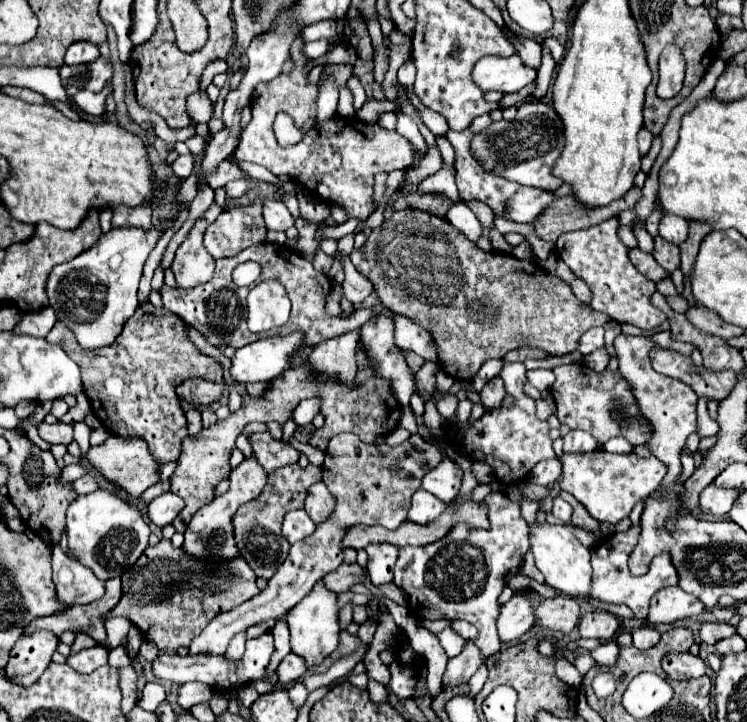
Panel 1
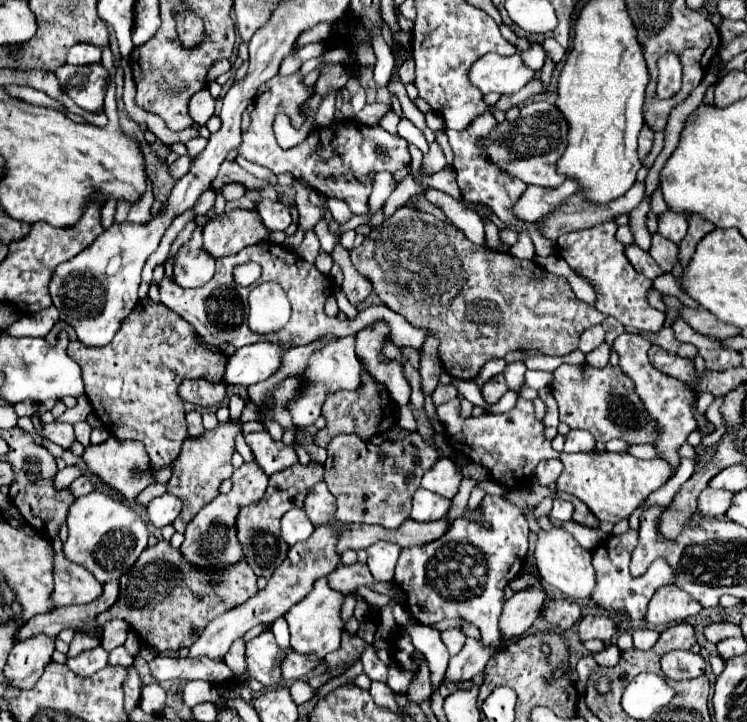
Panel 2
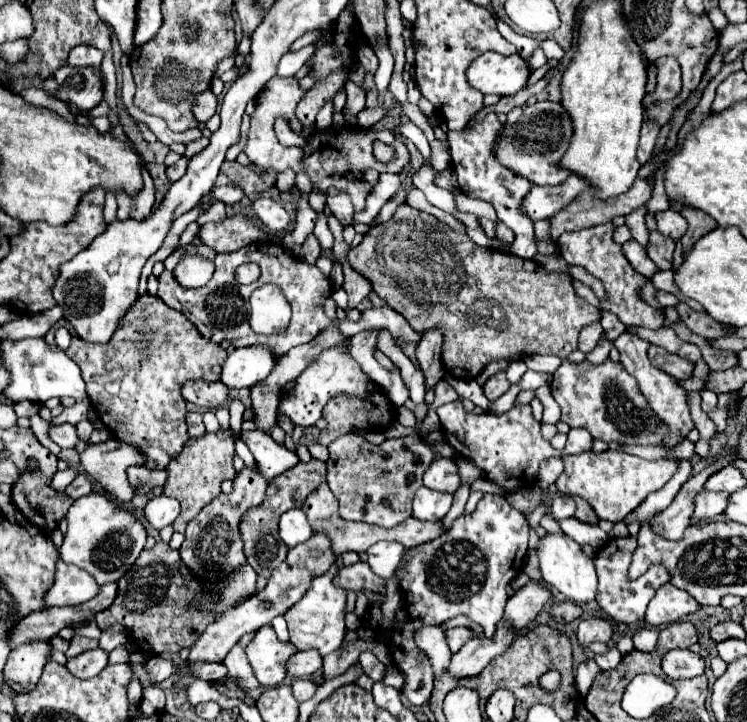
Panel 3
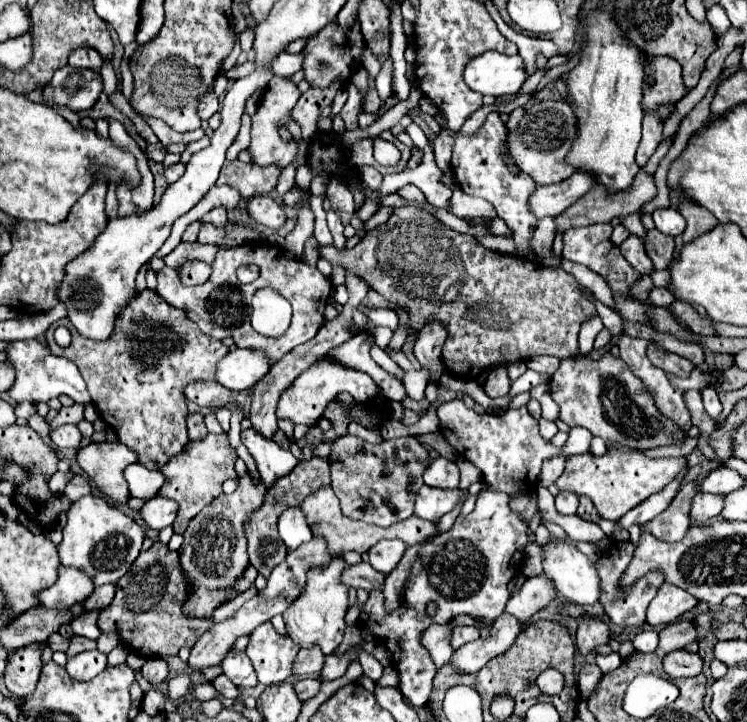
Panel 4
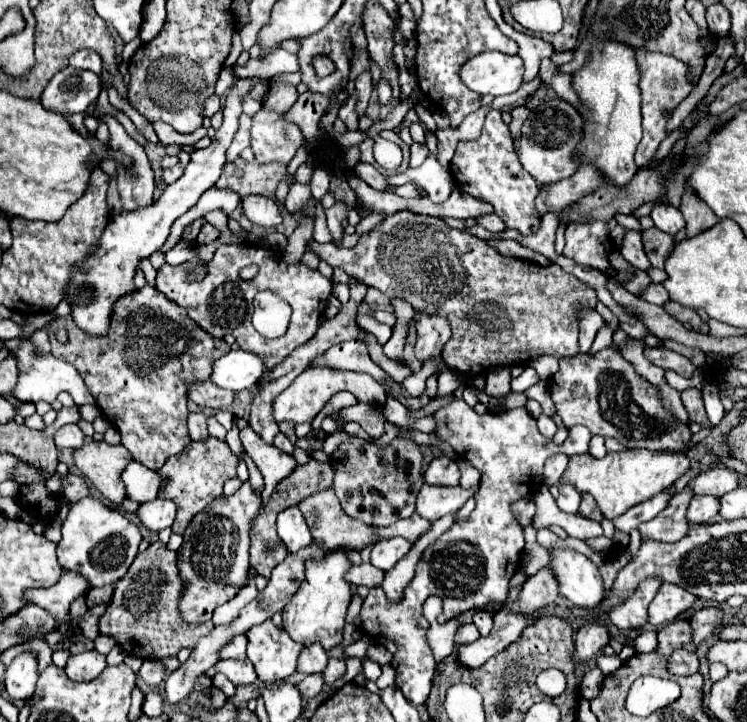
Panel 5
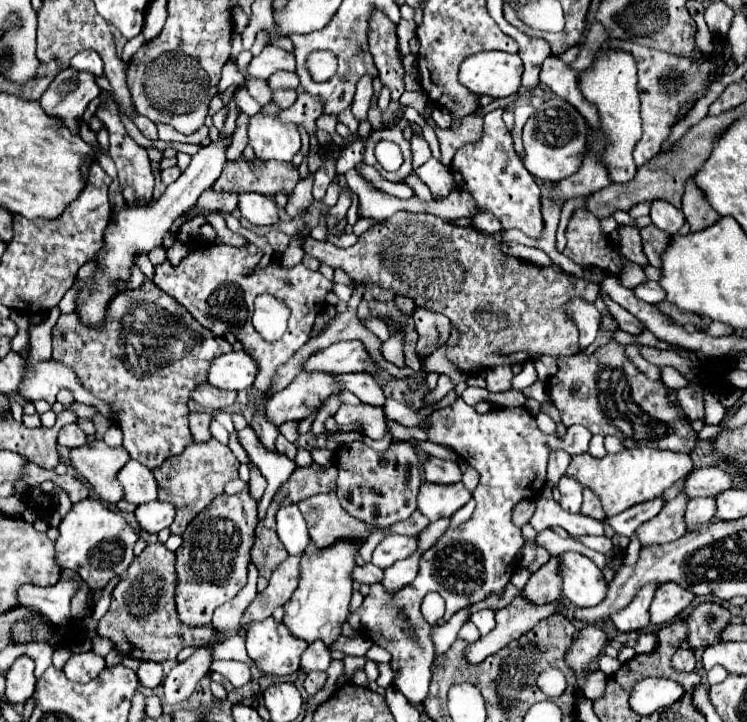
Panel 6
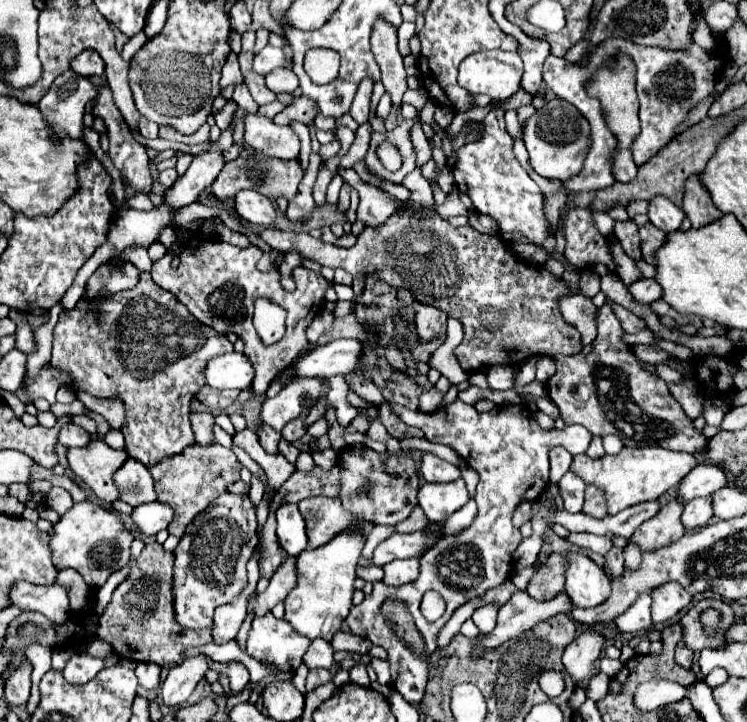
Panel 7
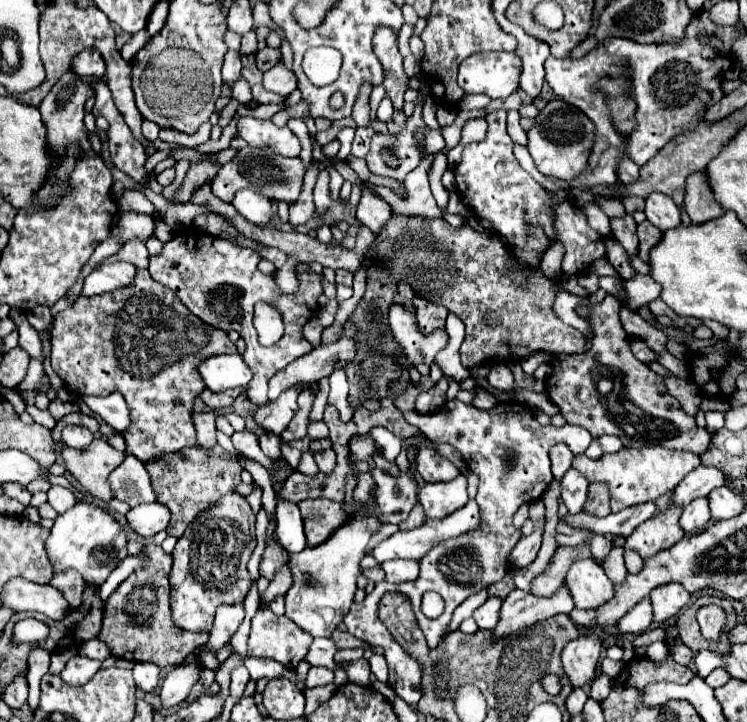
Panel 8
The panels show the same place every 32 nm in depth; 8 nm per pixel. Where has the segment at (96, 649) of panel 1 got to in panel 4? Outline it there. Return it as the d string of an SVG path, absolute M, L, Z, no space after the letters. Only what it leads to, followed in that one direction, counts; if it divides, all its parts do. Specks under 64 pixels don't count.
M100 650L82 652L78 656L68 658L66 670L76 680L92 680L106 668L106 654Z

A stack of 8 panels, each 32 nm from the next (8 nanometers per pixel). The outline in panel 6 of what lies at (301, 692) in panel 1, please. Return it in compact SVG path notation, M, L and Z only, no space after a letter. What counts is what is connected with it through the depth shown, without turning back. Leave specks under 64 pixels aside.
M310 672L304 680L304 690L308 696L314 696L326 682L326 674L324 672Z

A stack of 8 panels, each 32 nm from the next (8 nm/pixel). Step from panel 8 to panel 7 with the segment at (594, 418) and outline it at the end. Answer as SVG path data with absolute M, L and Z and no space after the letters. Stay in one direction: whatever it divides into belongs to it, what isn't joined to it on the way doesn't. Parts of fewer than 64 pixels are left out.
M606 302L602 310L598 310L598 340L594 342L594 350L590 354L574 354L574 356L556 356L556 374L548 380L548 396L558 406L560 418L564 424L582 424L592 434L606 436L616 434L624 440L628 448L638 446L660 446L666 450L680 452L698 452L708 442L702 432L692 426L692 420L684 414L682 406L670 396L668 386L662 378L648 376L644 368L638 368L636 358L628 352L628 346L620 340L622 328L618 318L614 316L610 304Z

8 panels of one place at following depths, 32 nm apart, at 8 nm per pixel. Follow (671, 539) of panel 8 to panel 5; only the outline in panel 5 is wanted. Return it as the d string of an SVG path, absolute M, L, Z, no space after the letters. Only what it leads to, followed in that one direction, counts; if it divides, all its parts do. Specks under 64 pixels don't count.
M686 486L680 490L670 504L650 522L644 522L638 526L642 538L652 538L660 542L670 542L670 540L680 540L688 532L688 520L686 520L686 510L692 500L692 490Z

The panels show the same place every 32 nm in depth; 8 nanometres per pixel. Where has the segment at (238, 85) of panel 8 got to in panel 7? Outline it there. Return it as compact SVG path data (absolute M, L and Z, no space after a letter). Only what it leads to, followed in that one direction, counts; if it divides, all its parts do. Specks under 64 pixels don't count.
M238 84L238 86L234 86L234 96L232 96L232 100L234 100L246 114L256 114L258 108L260 108L260 106L254 102L254 98L250 96L246 84Z

